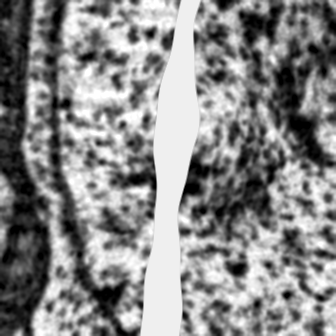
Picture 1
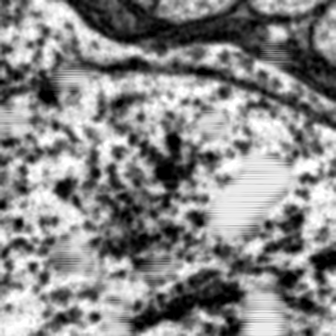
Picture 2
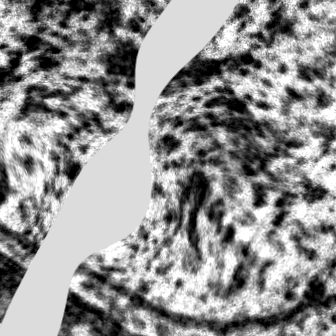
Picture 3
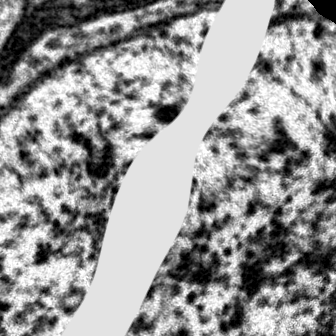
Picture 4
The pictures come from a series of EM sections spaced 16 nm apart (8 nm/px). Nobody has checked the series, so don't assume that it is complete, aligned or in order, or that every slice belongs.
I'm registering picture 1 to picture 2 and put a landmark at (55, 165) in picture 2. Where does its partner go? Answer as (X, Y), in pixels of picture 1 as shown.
(221, 284)

